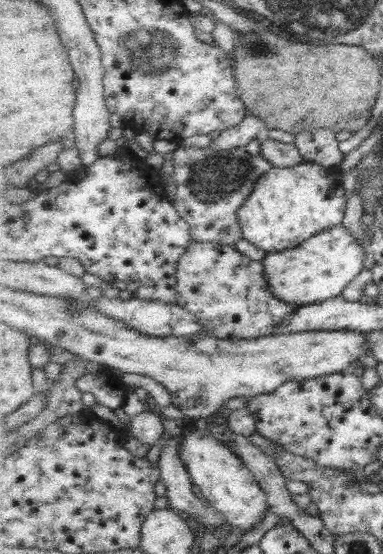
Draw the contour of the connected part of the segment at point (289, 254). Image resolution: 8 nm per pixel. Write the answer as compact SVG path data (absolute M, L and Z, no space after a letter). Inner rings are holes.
M336 225L310 237L296 248L267 252L263 264L273 294L301 307L341 296L343 289L363 271L365 254L360 241L344 225Z

